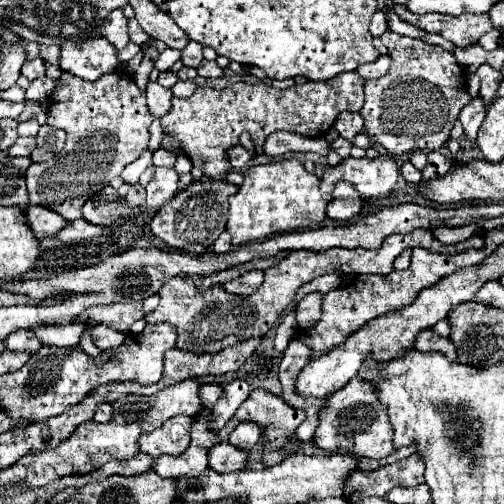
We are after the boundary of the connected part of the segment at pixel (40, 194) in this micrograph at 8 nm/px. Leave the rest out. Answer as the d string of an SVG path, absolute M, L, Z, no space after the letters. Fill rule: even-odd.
M62 71L60 79L54 81L56 87L48 97L47 124L66 131L66 147L60 155L44 163L32 163L26 169L26 187L30 193L32 205L44 205L56 213L60 213L68 221L76 221L82 217L84 203L98 191L102 191L114 177L118 177L128 163L140 157L140 153L148 147L148 127L152 123L152 115L146 107L146 95L136 87L134 79L122 71L102 75L98 81L84 81L68 71Z

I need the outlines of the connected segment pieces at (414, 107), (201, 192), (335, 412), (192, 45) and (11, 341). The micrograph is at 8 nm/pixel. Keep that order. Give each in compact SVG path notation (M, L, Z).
M386 29L380 41L392 57L390 71L374 81L366 81L366 101L360 109L366 135L380 143L388 153L402 155L414 149L436 151L446 145L460 111L472 101L466 91L466 69L454 61L454 55L438 45L410 39Z
M208 179L208 181L194 181L184 191L180 191L168 207L162 207L152 223L152 233L166 243L168 247L184 253L204 253L210 251L212 243L218 239L218 235L226 229L226 211L228 211L228 199L230 195L236 195L238 187L228 181Z
M354 377L342 389L324 397L324 407L318 411L318 427L314 431L314 447L326 453L350 453L368 459L382 459L394 451L394 429L388 421L384 405L376 399L370 383Z
M190 41L184 49L182 49L182 63L186 67L198 67L202 61L202 45L196 41Z
M20 329L20 331L14 331L14 333L8 335L6 347L8 347L10 351L14 351L14 353L16 353L16 351L30 351L30 353L36 353L36 351L42 347L42 343L40 343L40 339L38 339L36 335L32 335L30 331Z

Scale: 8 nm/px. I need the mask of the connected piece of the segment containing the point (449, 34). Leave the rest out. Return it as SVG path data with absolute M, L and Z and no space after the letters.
M392 5L392 9L398 13L398 17L402 21L408 21L424 31L430 33L438 33L444 39L452 41L456 47L468 47L478 43L480 35L484 35L486 31L492 29L492 21L488 17L488 13L482 15L460 15L460 17L452 17L452 15L444 15L444 13L424 13L424 15L416 15L412 11L408 11L404 5Z

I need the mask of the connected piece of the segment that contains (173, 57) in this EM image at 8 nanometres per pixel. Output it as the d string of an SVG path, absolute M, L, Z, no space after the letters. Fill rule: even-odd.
M178 49L162 51L160 57L158 57L158 71L168 71L178 59L180 59L180 51Z

